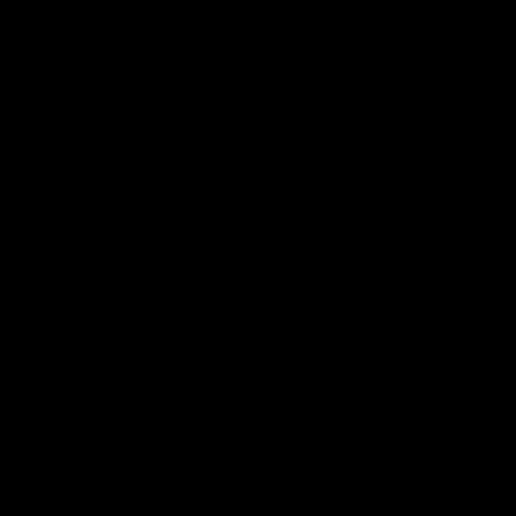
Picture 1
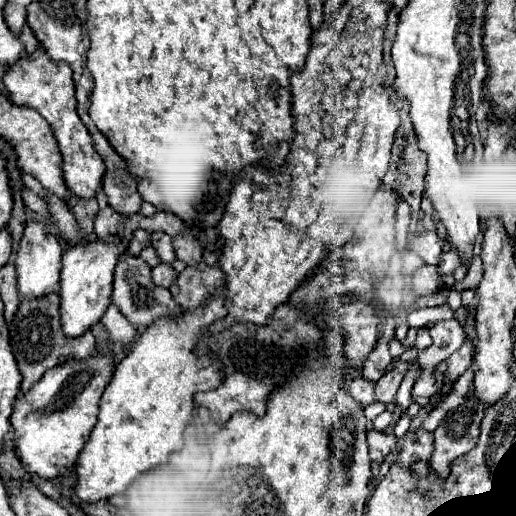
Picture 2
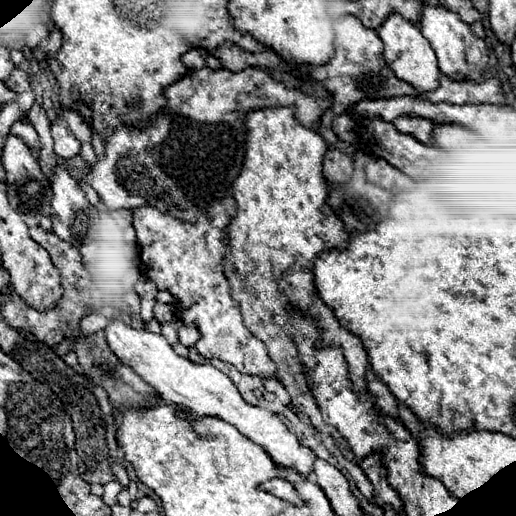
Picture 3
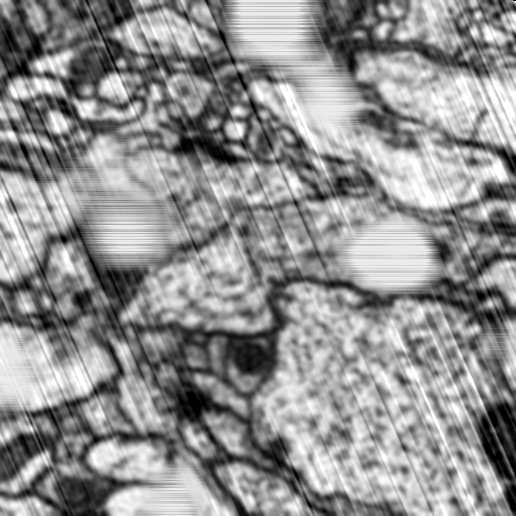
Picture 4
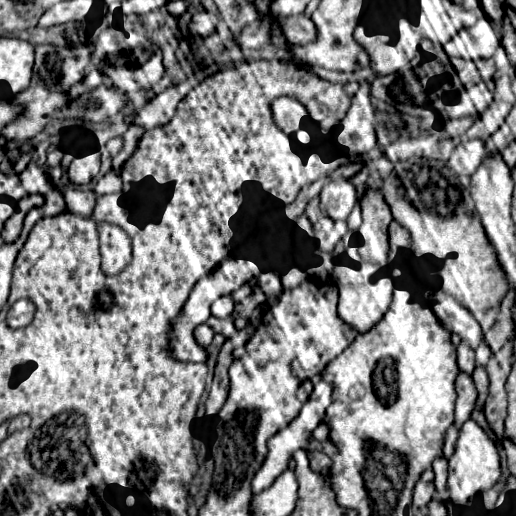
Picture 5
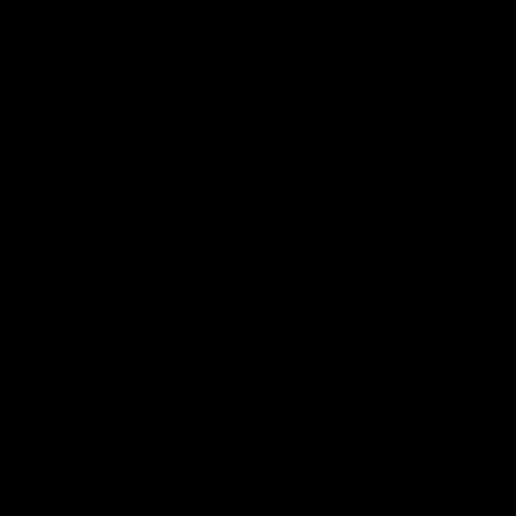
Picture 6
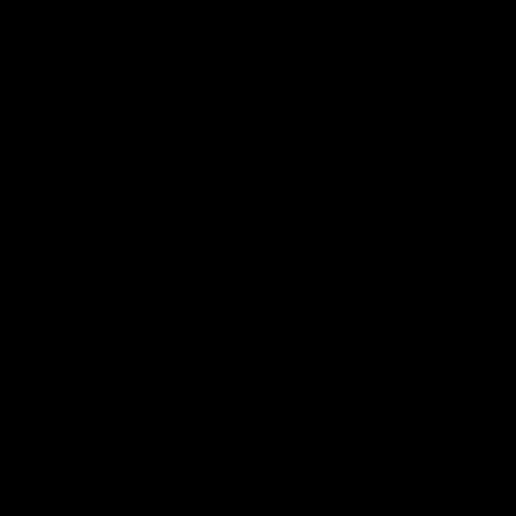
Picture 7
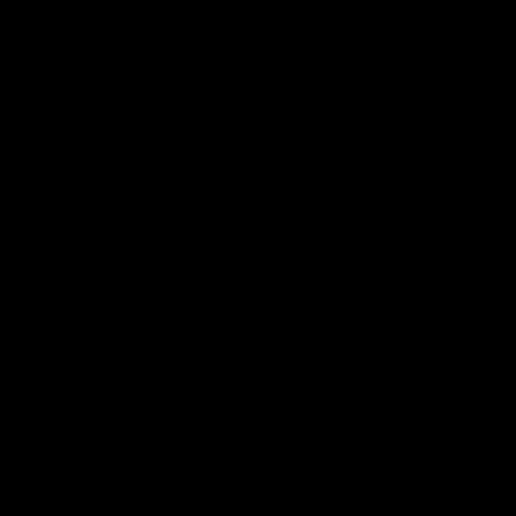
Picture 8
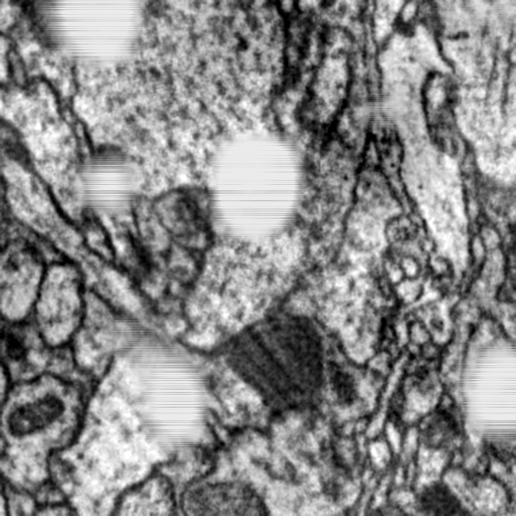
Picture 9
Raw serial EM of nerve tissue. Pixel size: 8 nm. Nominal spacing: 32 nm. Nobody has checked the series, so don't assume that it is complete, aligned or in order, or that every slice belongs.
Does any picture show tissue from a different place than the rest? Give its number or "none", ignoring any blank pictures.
5

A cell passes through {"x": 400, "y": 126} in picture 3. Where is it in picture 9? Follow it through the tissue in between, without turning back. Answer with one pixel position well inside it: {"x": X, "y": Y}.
{"x": 96, "y": 238}

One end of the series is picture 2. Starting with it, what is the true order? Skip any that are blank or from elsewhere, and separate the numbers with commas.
2, 4, 9, 3

